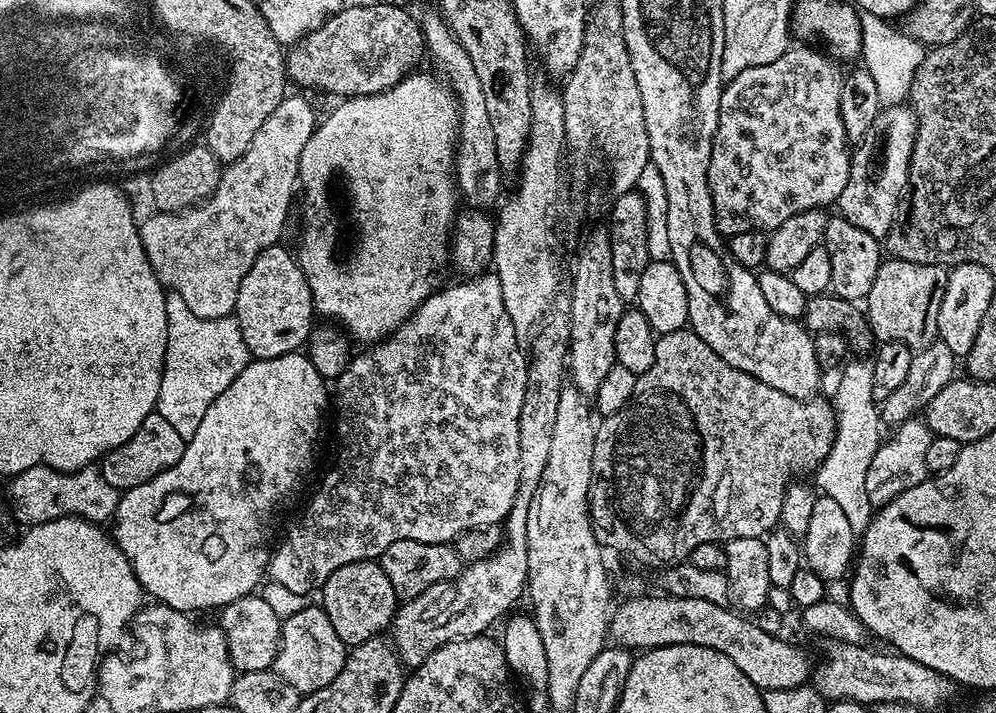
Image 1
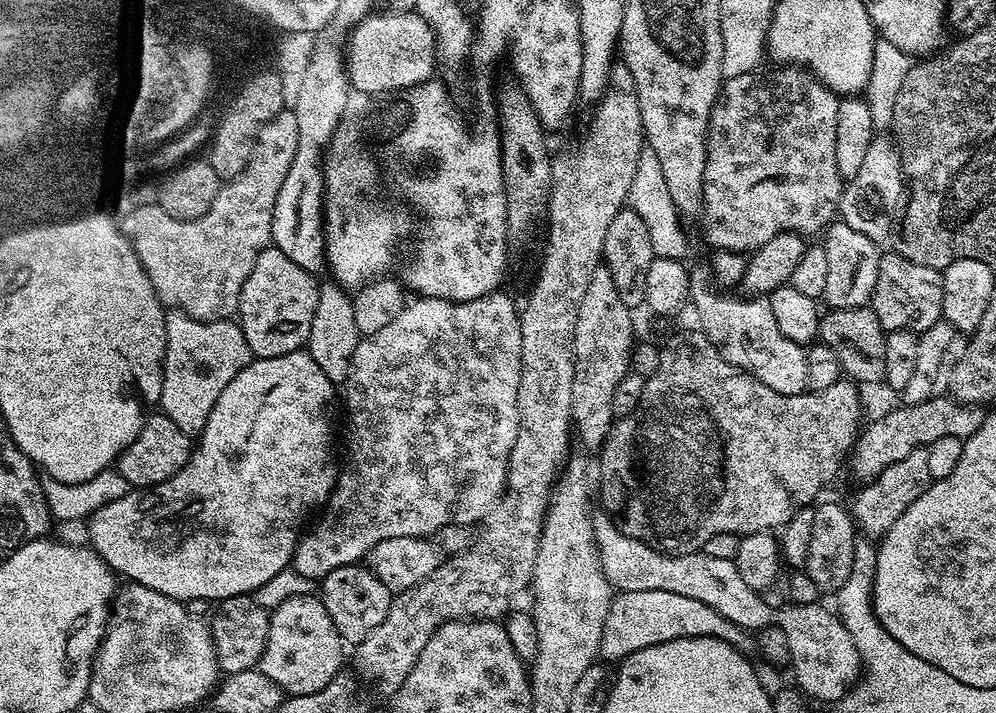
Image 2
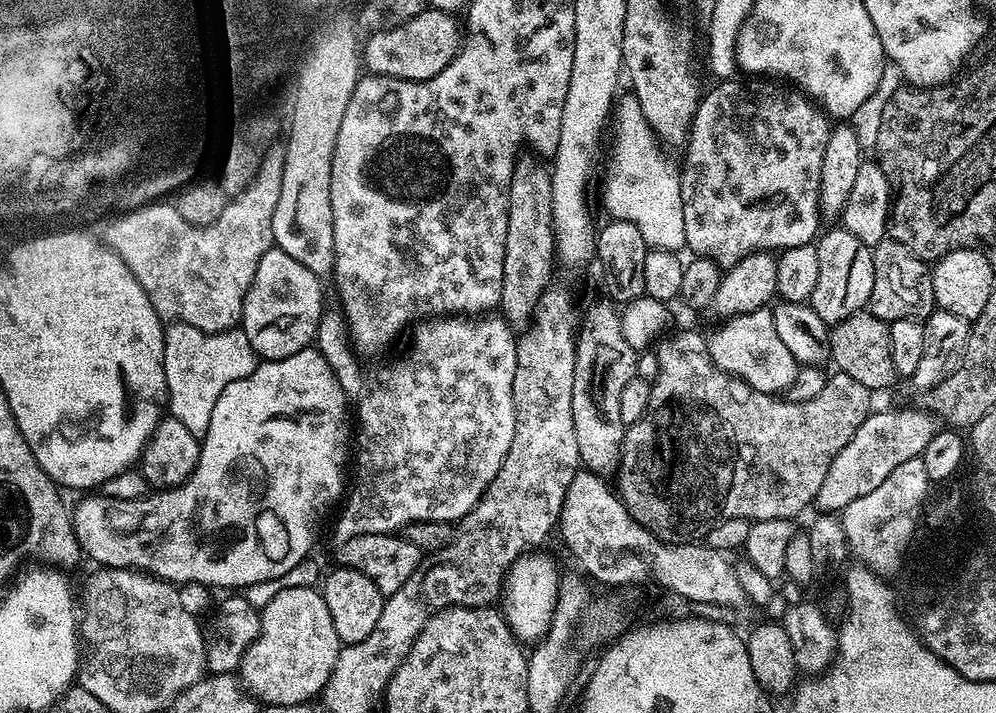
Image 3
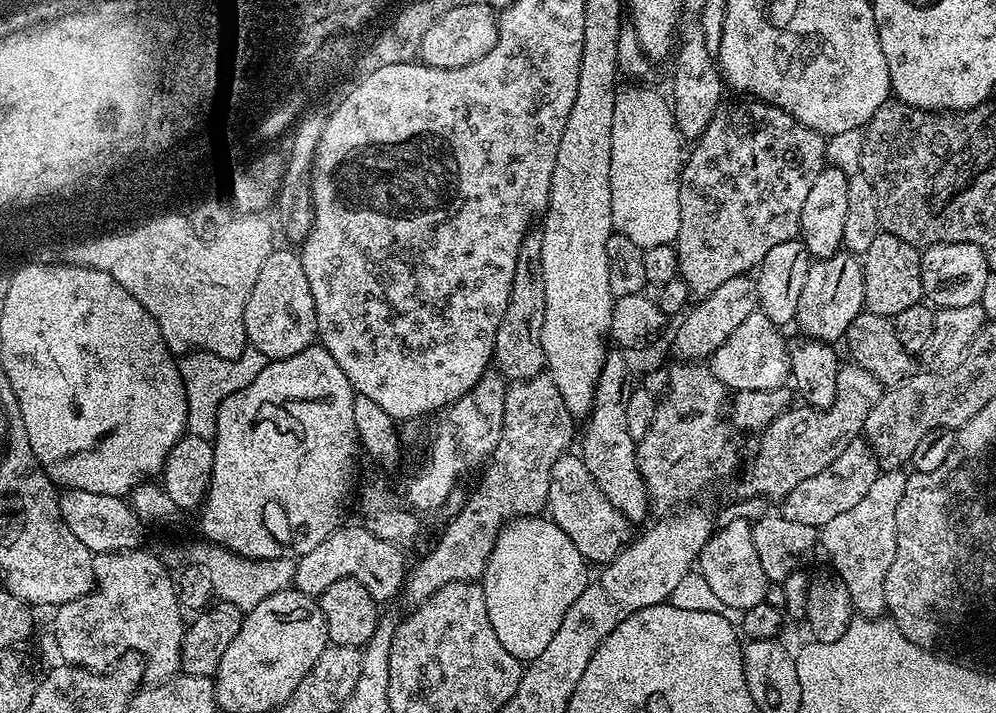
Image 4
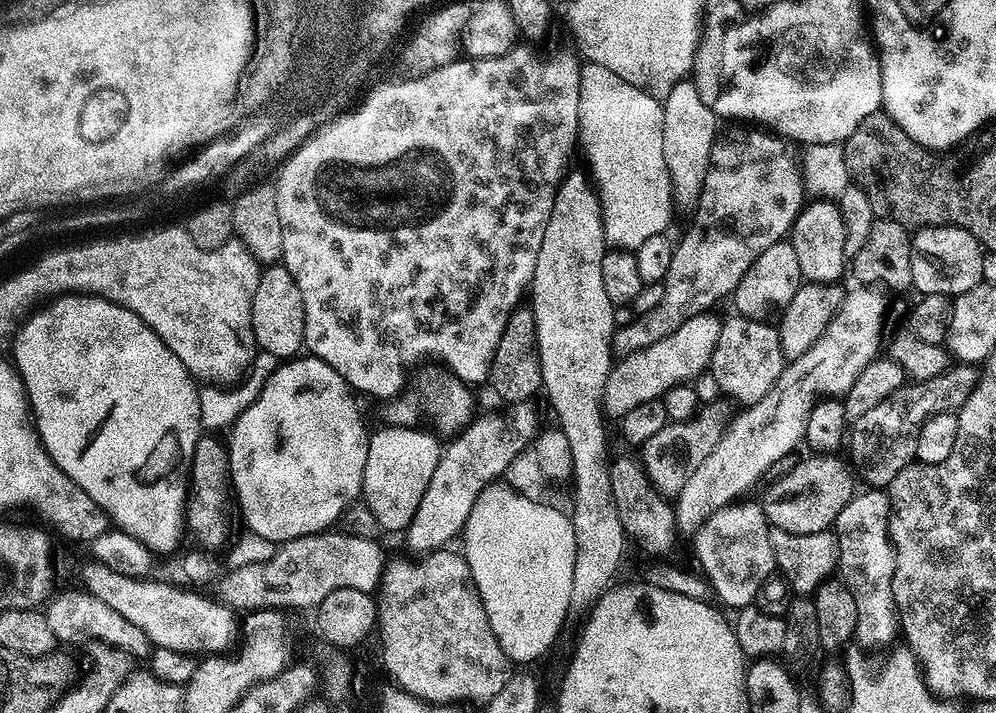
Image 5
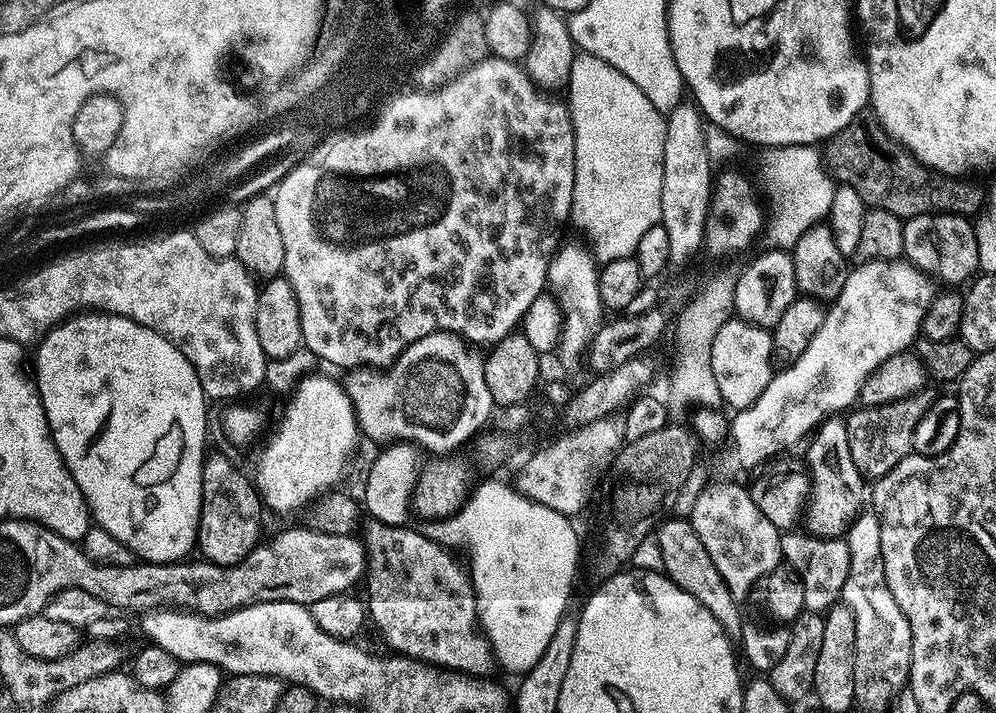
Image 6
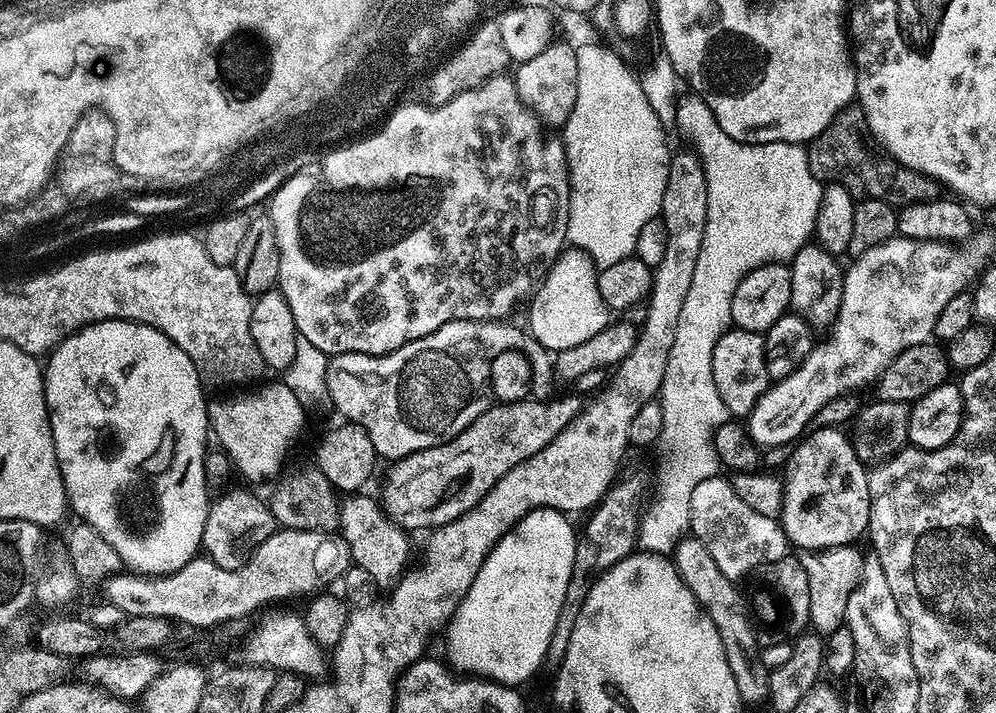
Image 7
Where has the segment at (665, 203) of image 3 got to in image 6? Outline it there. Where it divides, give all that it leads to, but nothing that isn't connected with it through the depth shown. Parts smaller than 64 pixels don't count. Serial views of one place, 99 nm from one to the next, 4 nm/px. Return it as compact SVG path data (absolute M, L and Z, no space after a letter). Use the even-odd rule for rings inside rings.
M577 51L576 57L572 59L570 74L566 81L567 88L566 103L568 109L572 111L572 125L576 135L574 138L574 194L572 195L571 221L575 221L577 226L588 234L587 243L590 245L590 251L601 265L614 262L618 258L635 256L642 234L646 234L646 230L650 230L650 226L660 223L662 214L662 162L666 146L665 113L657 110L654 102L650 102L650 98L646 98L646 94L642 94L642 90L638 90L638 86L634 86L634 82L630 82L630 78L626 78L626 74L614 70L614 66L610 66L610 62L602 62L602 58L594 58L594 54L589 52Z

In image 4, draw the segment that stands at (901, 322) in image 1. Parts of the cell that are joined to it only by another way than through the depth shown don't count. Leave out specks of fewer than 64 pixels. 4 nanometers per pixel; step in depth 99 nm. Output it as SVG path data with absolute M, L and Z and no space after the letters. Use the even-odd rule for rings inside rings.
M881 231L880 236L874 238L870 250L862 253L862 263L864 265L864 306L867 311L879 316L895 318L898 314L902 314L902 310L907 310L909 306L924 300L920 277L920 252L910 242L902 242L902 238L894 238L894 234Z

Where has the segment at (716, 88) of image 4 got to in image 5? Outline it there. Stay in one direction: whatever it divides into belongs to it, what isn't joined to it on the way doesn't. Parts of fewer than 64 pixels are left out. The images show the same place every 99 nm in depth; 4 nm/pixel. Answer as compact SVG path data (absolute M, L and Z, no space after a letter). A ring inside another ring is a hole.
M685 78L670 90L668 96L663 97L664 130L662 140L666 164L672 178L672 193L677 205L695 205L700 197L702 182L712 166L712 147L718 139L716 123L718 117L712 105L705 102L698 90L695 79Z

